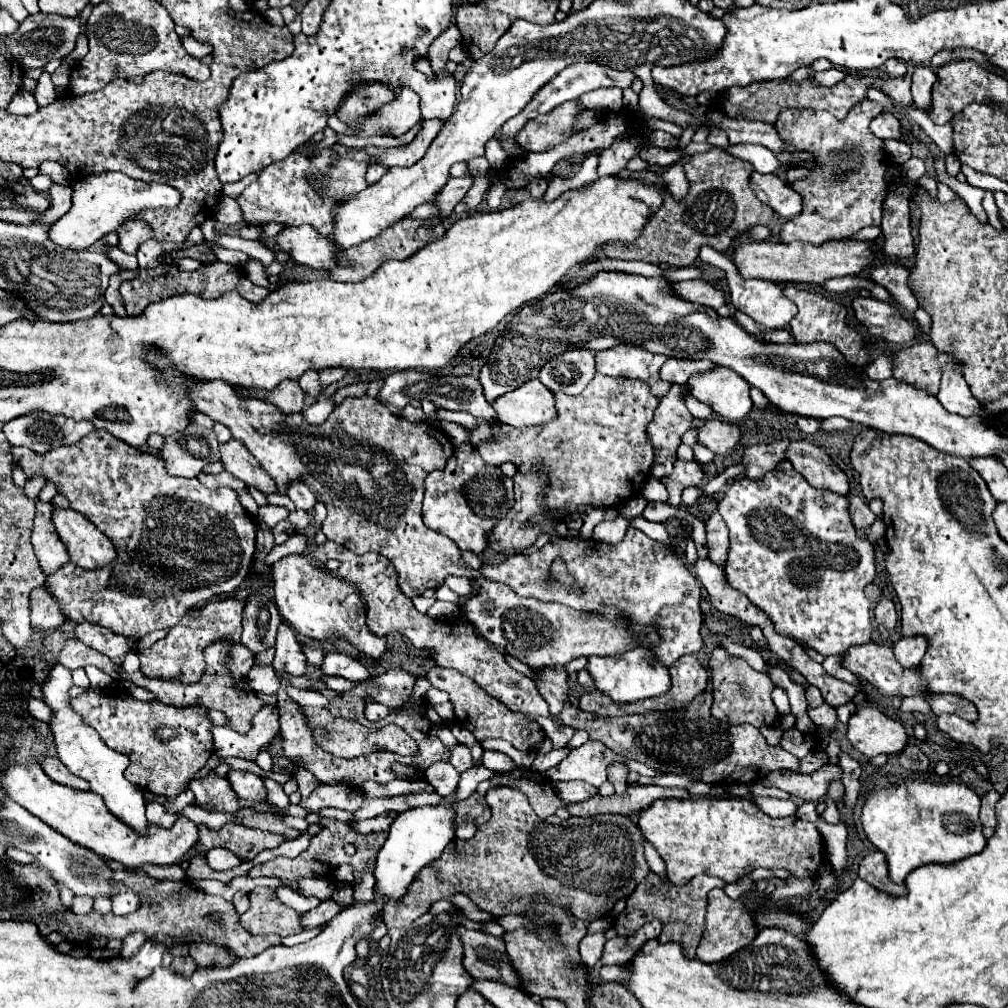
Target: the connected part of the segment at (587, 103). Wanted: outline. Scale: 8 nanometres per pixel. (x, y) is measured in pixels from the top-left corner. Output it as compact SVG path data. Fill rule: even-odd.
M619 87L597 89L581 95L581 103L585 109L593 111L619 111L623 107L623 93Z

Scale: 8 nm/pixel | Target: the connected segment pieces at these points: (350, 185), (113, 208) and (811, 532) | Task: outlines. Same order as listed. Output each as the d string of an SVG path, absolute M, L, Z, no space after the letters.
M333 147L315 149L311 157L293 153L289 159L277 161L259 173L257 181L245 187L237 197L247 223L275 221L281 225L313 225L319 233L333 233L333 203L341 203L347 197L367 188L365 175L369 157L363 151L339 155Z
M107 171L89 175L85 179L79 179L73 183L73 207L69 213L65 213L49 231L49 239L61 247L67 249L89 249L97 239L101 239L105 233L117 231L121 223L125 223L129 217L145 211L145 209L161 209L161 207L175 207L181 201L181 193L169 185L163 183L145 183L131 179L125 173Z
M785 459L761 479L735 481L717 511L729 527L729 559L725 577L773 621L779 635L793 637L821 655L843 655L849 647L871 641L871 601L863 589L875 579L875 547L861 539L849 517L849 499L811 487Z

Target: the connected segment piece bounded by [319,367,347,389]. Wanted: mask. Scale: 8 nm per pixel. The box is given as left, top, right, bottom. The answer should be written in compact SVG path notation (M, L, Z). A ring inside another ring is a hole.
M323 369L323 371L319 371L319 377L321 377L321 387L325 389L325 387L329 387L331 383L335 383L335 381L339 381L339 379L343 379L343 375L345 375L347 371L345 369Z

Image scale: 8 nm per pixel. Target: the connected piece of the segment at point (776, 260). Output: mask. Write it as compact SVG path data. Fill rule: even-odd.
M839 239L823 243L821 247L809 243L773 243L773 241L749 241L735 249L733 261L741 277L765 279L773 283L817 283L821 285L833 277L859 275L867 265L875 261L873 241Z

